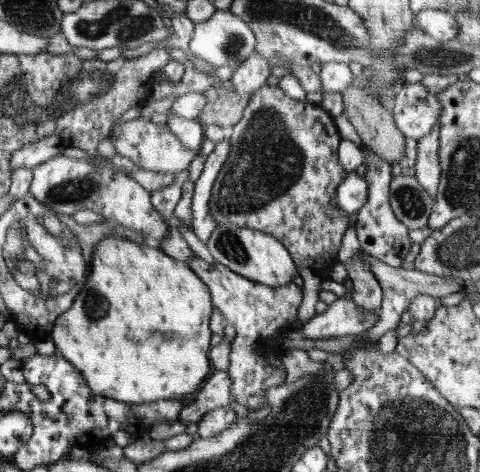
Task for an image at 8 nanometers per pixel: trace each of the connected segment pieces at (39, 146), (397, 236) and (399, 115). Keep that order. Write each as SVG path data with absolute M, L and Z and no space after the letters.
M50 136L42 138L38 142L25 144L13 152L9 165L11 173L17 168L34 168L38 163L46 162L53 156L60 155L65 146L61 144L61 138Z
M365 145L358 146L364 155L364 163L368 167L365 180L368 182L368 202L358 211L355 230L361 247L373 257L393 267L400 267L406 254L410 252L411 241L409 228L400 222L393 213L389 202L389 188L394 178L392 166L388 161L374 154Z
M420 82L404 85L397 91L391 112L396 127L406 139L418 141L432 133L441 110L437 96L430 94Z

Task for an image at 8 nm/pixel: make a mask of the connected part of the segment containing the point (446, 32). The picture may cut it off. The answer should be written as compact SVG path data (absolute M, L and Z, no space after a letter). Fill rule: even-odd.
M424 9L414 13L413 20L415 26L436 40L448 41L457 38L459 24L453 17L453 12Z

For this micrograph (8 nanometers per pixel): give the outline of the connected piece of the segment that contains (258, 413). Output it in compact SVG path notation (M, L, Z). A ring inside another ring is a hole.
M225 368L214 369L197 391L196 400L180 411L178 421L184 425L199 423L204 414L222 407L234 410L237 418L246 417L255 422L262 420L270 413L268 406L252 410L242 406L231 397L231 378Z

